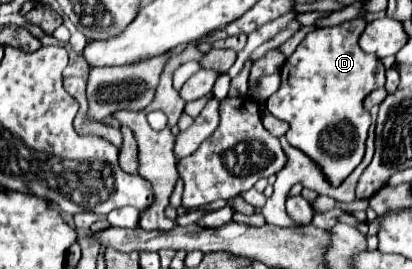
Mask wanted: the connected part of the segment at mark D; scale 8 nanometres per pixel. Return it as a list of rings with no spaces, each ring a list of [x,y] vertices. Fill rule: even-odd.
[[[355,18],[307,34],[281,68],[281,88],[267,100],[267,110],[291,126],[285,134],[287,140],[313,158],[333,186],[341,184],[361,162],[371,126],[371,116],[363,108],[363,100],[375,88],[385,86],[381,60],[363,52],[357,44],[365,26],[363,18]]]

